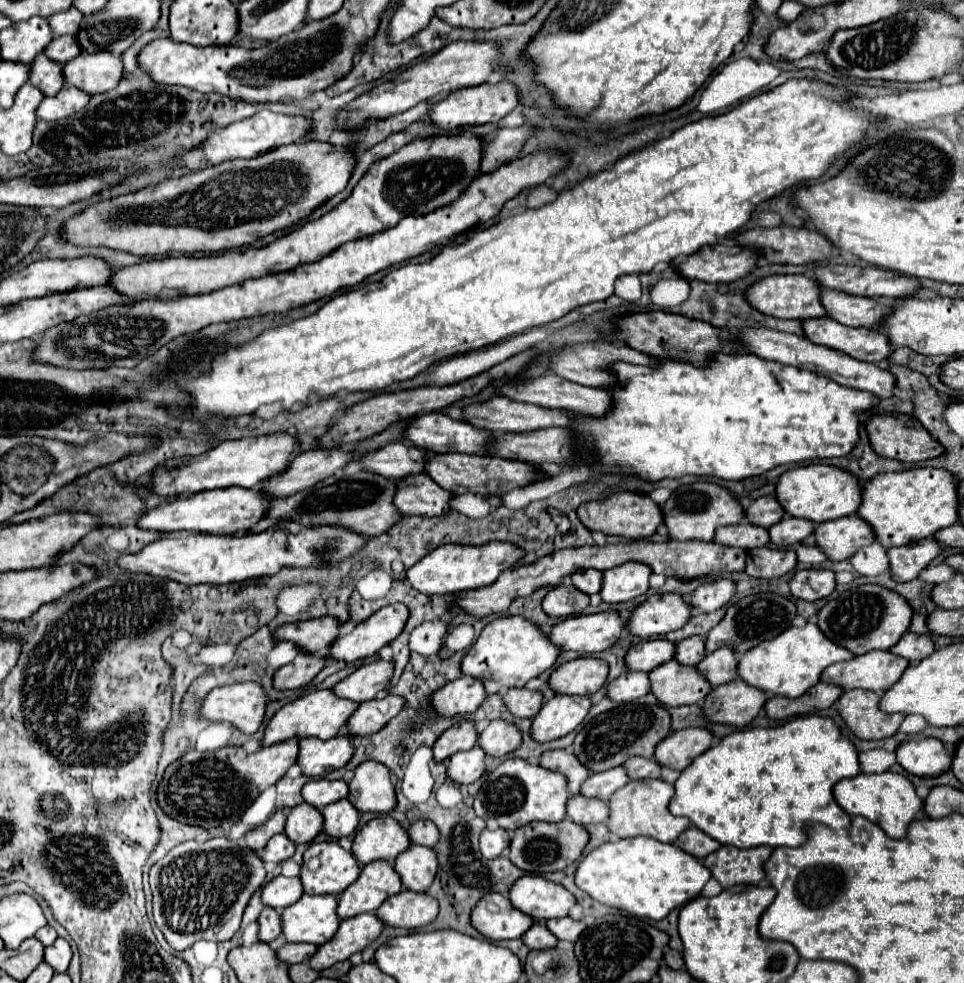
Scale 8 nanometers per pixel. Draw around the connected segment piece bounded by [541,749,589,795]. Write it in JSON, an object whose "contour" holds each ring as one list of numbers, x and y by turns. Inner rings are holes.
{"contour":[[567,749,545,751,541,755,541,767,563,773,567,777,567,781,569,781,569,791,573,795,581,793,581,785,589,777,589,769,585,765,581,765,577,761,577,757,571,751,567,751]]}

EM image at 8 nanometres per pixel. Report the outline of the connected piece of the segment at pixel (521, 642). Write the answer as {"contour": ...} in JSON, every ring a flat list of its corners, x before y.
{"contour":[[509,615,493,619,489,625,485,625,475,645,463,657,461,667,465,675,479,677,483,681,487,695,491,693,503,695,507,689,523,687,529,679,551,669,559,655,561,647,555,645,537,623,533,623,523,615]]}

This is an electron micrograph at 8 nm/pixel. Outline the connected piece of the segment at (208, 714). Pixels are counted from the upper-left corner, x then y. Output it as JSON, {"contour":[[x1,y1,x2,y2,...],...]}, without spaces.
{"contour":[[235,683,213,689,201,705,201,715,211,721,229,721,243,733,255,733,267,709,269,697,265,689,255,683]]}

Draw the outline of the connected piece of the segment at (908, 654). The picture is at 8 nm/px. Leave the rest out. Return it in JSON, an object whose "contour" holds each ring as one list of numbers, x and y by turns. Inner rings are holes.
{"contour":[[909,631,891,651,905,657,909,663,919,663,921,659,929,657,935,651,935,643,929,635,917,635]]}

